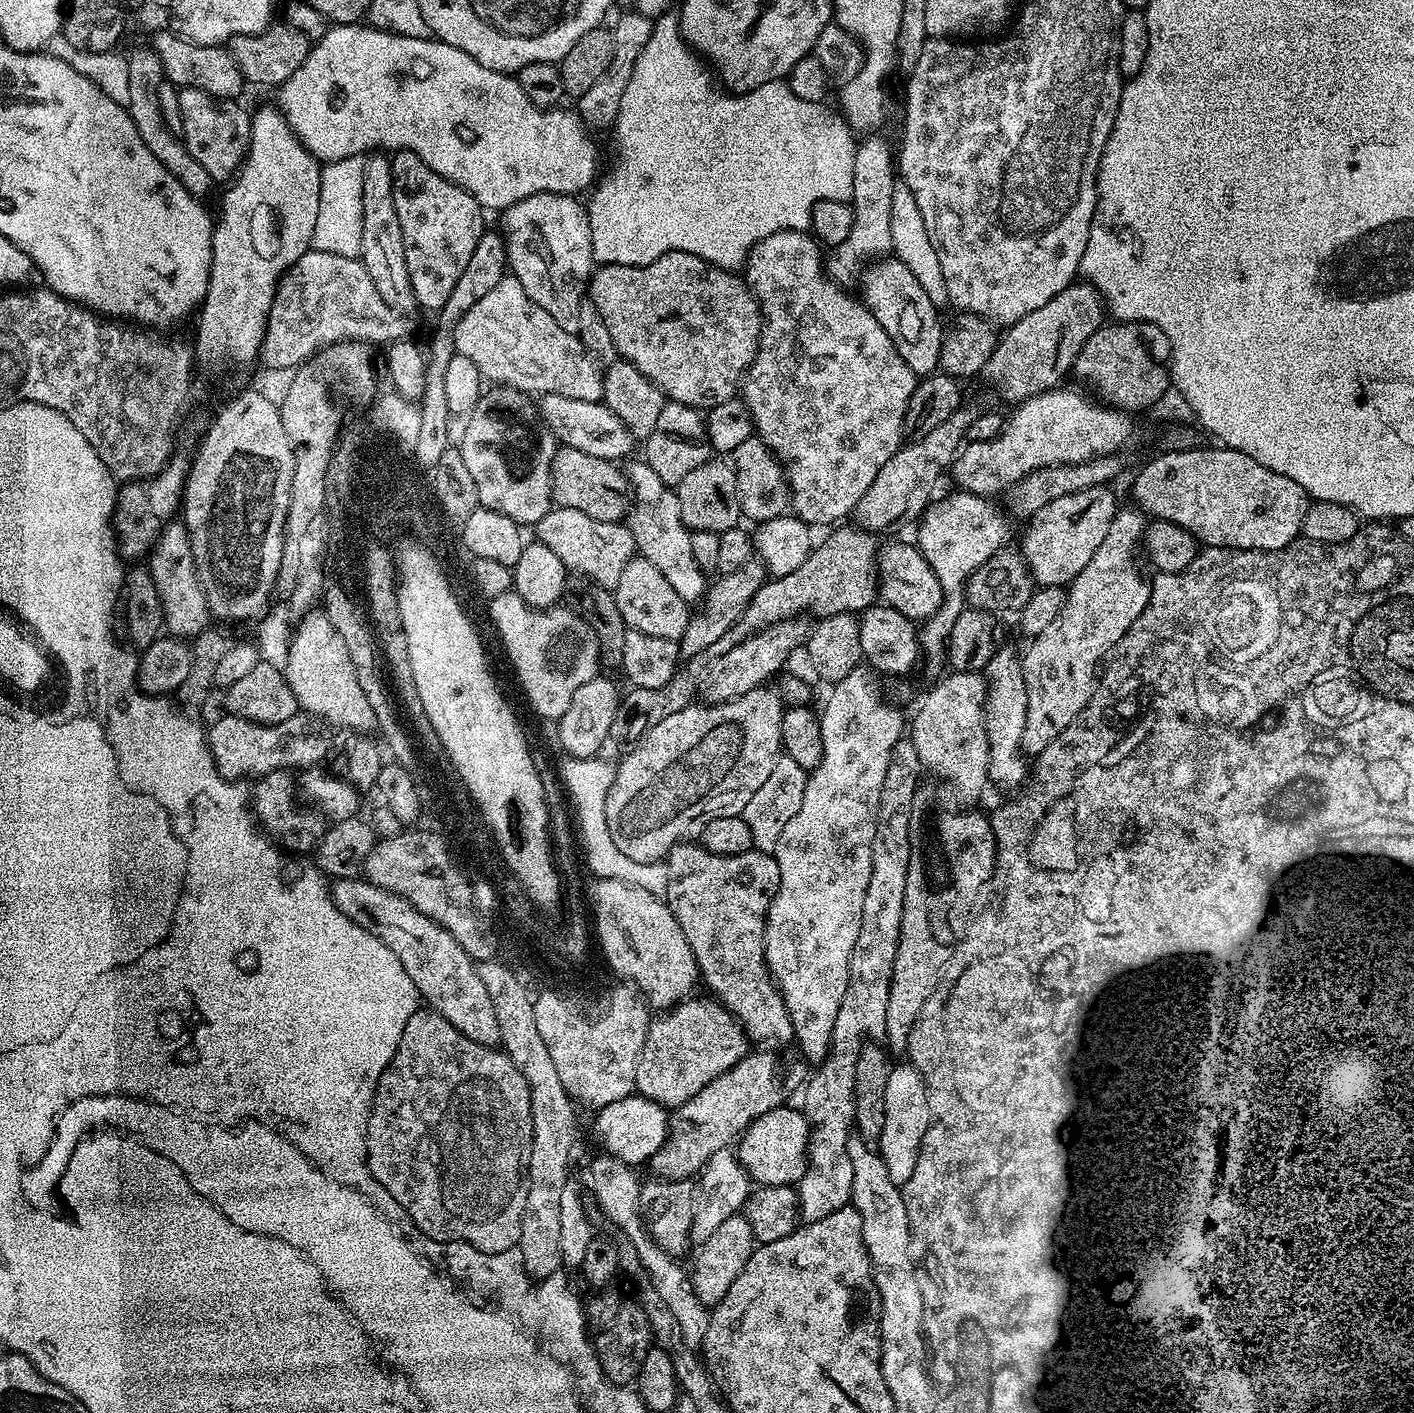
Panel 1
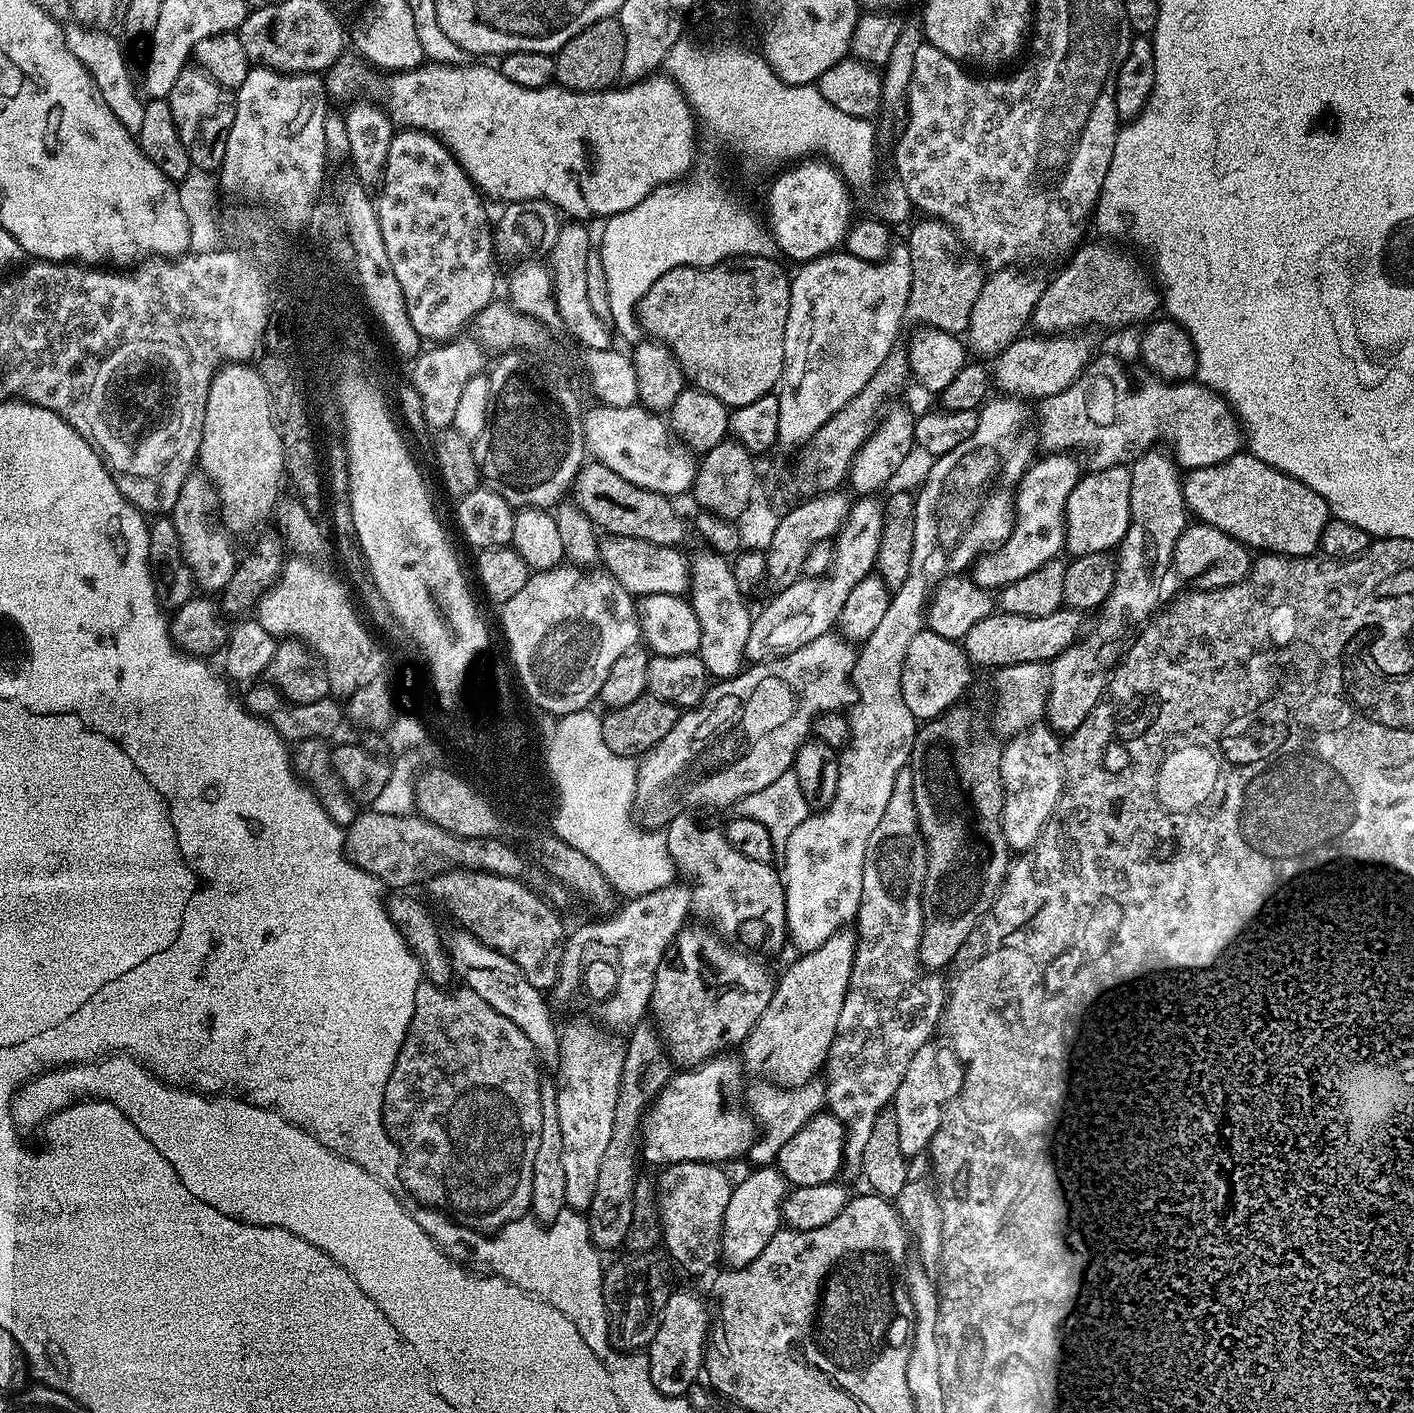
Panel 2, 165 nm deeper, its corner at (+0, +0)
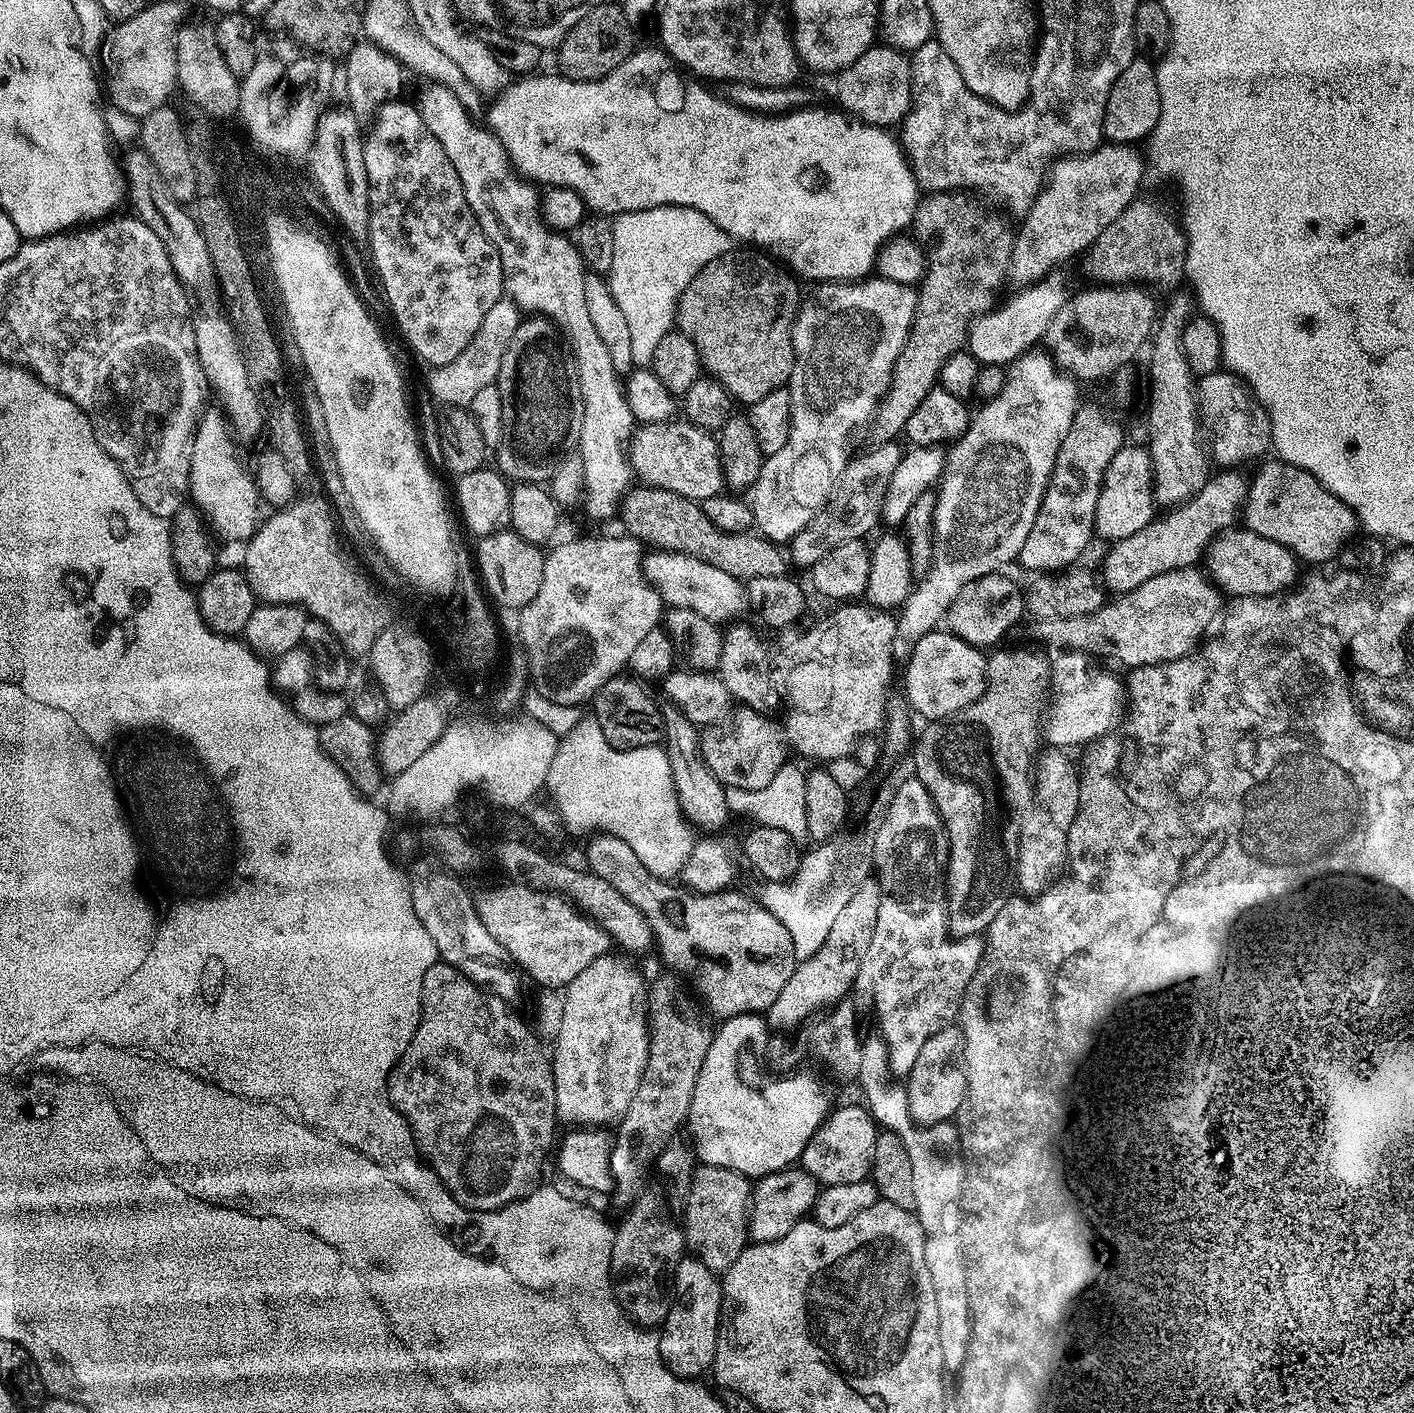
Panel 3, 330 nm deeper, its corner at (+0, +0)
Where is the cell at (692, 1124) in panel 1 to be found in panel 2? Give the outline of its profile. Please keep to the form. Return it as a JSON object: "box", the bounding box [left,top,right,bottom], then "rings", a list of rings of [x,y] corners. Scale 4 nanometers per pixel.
{"box":[742,930,856,1088],"rings":[[[852,930],[835,932],[826,942],[813,952],[797,955],[796,961],[775,981],[770,1006],[762,1010],[762,1018],[758,1018],[750,1034],[742,1045],[742,1064],[753,1072],[753,1077],[763,1078],[767,1083],[778,1088],[798,1088],[808,1080],[817,1079],[818,1073],[828,1063],[828,1051],[838,1030],[838,1014],[842,1014],[842,1002],[846,998],[846,990],[850,982],[850,974],[854,966],[856,953],[856,934]]]}

